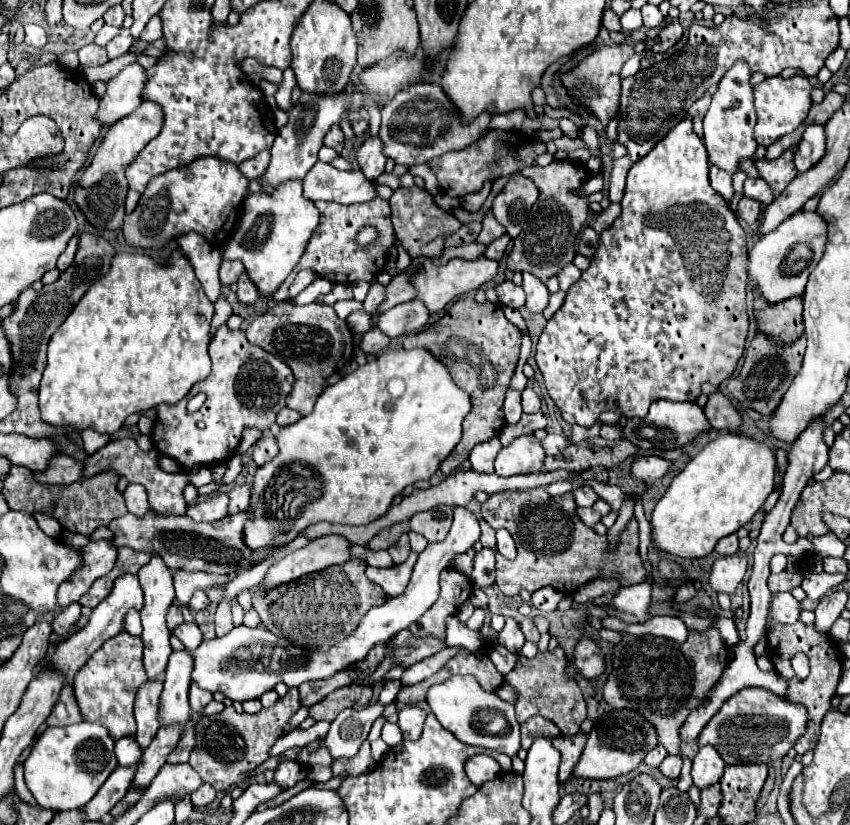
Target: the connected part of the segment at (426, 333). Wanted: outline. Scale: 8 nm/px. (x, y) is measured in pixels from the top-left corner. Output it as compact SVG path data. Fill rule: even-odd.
M473 296L459 298L447 310L447 314L437 320L433 326L409 334L403 340L403 348L427 348L433 356L447 364L453 374L453 380L473 396L473 408L463 422L463 438L455 446L455 450L441 462L443 474L451 474L461 462L469 458L469 452L487 440L499 436L505 426L503 414L503 400L505 392L509 390L509 380L515 372L519 360L519 328L513 326L499 304L477 304ZM453 338L453 340L449 340ZM459 338L459 340L457 340Z

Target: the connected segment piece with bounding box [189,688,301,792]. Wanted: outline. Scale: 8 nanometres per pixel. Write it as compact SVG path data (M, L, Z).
M289 688L289 692L283 698L279 698L275 706L267 710L263 708L257 714L239 714L233 706L227 706L215 716L201 716L195 730L197 742L189 764L201 774L205 782L209 782L219 792L225 792L231 786L245 782L249 778L249 772L253 772L269 758L271 746L285 732L285 726L289 724L289 718L297 712L297 708L301 708L299 690Z

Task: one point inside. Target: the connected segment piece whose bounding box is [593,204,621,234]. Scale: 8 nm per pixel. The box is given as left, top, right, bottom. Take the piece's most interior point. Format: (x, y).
(605, 219)

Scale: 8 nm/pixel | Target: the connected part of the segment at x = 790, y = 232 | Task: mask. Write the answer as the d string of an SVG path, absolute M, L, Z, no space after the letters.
M803 210L795 212L783 224L779 224L779 228L761 236L759 242L753 246L753 250L749 252L747 276L751 282L751 292L769 304L801 296L809 274L823 256L825 240L827 240L827 224L819 214Z

